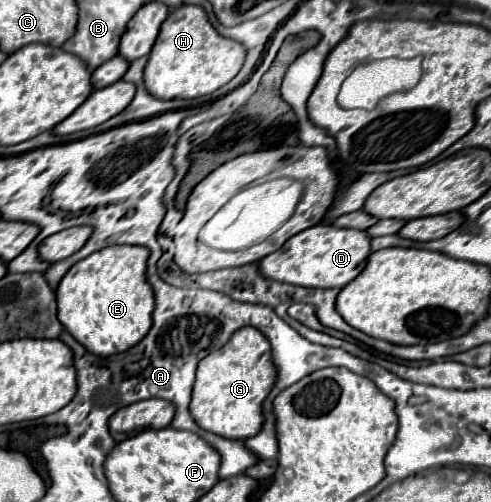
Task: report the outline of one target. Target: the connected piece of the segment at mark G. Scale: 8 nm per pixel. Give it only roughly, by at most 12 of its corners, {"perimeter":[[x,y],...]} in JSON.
{"perimeter":[[240,327],[196,369],[190,413],[254,437],[276,381],[268,339]]}

